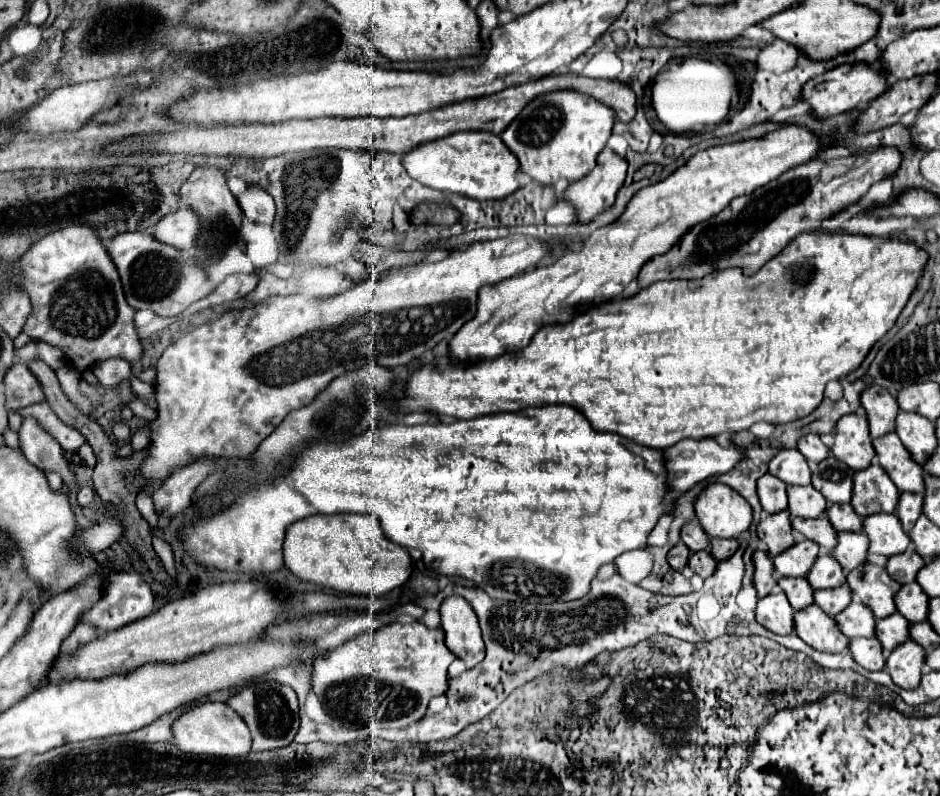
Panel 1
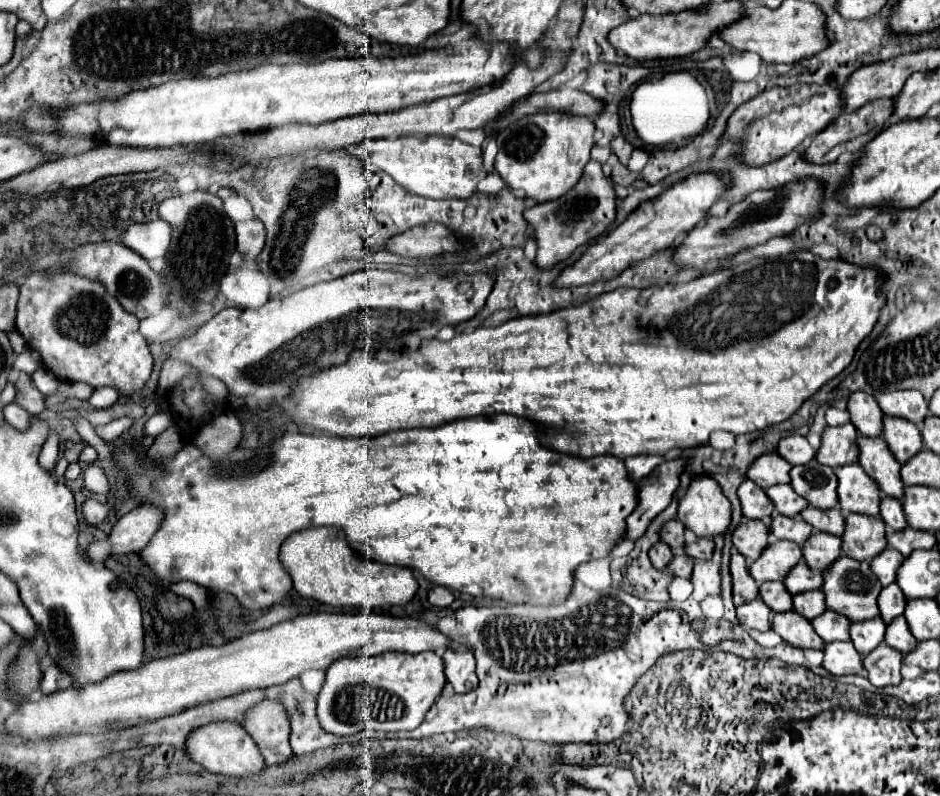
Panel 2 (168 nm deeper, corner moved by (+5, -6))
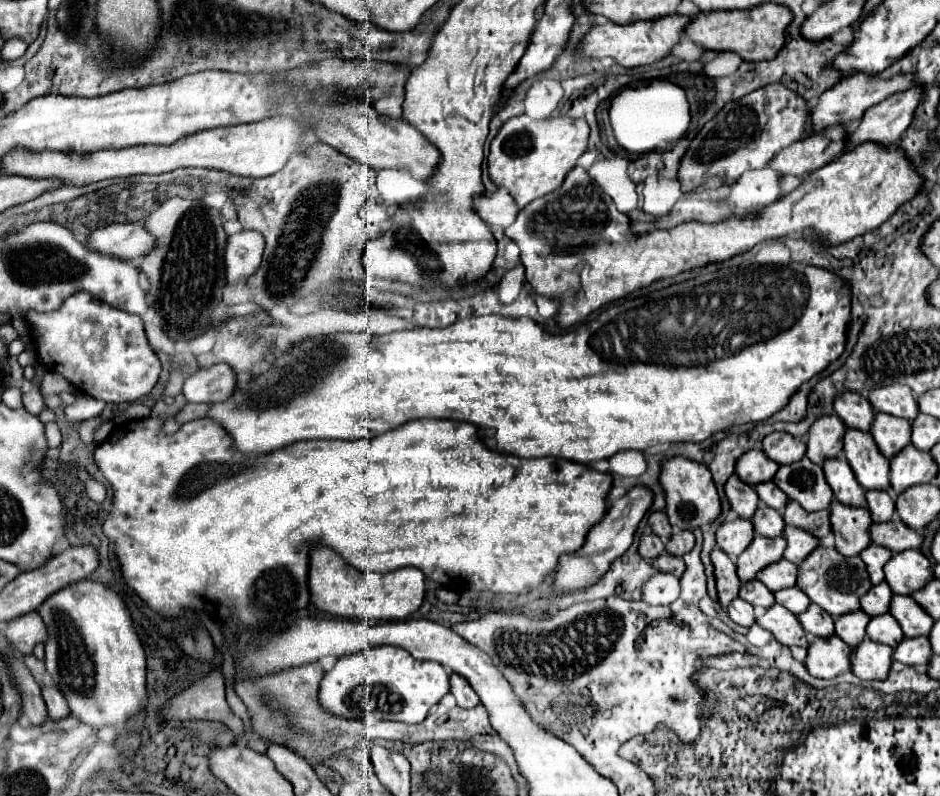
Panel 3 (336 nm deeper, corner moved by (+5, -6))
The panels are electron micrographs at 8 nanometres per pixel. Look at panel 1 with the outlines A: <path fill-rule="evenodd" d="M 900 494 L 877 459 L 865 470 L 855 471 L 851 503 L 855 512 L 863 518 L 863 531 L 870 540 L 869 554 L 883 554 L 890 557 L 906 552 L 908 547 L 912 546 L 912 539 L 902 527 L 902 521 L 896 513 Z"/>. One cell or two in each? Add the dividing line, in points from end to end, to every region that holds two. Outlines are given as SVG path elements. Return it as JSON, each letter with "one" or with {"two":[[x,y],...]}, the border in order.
{"A":{"two":[[895,512],[871,513],[863,518]]}}

